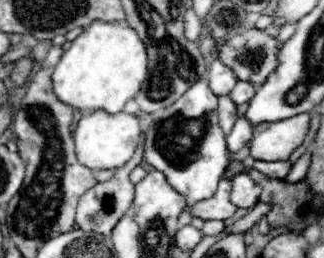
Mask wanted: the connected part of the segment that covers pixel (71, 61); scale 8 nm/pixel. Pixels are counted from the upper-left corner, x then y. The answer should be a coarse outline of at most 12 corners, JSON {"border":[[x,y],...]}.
{"border":[[93,20],[53,72],[61,102],[115,114],[147,52],[125,22]]}

